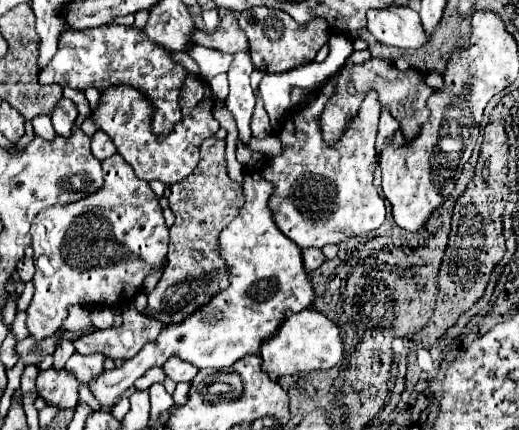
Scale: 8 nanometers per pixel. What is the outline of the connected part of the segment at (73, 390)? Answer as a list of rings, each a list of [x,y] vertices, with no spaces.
[[[65,368],[41,370],[37,376],[37,392],[51,406],[75,408],[79,402],[77,388],[79,388],[79,380],[73,376],[73,372],[67,372]]]

